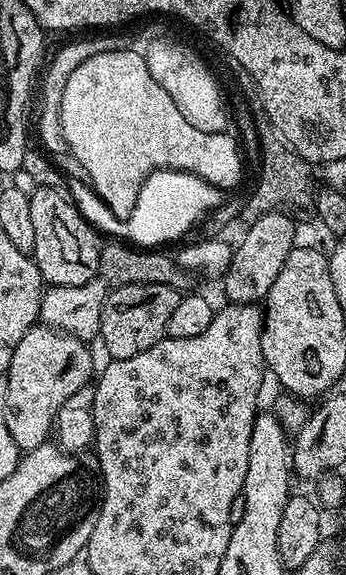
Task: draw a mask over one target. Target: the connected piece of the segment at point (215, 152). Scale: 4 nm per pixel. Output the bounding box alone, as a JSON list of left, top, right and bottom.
[61,48,243,219]

